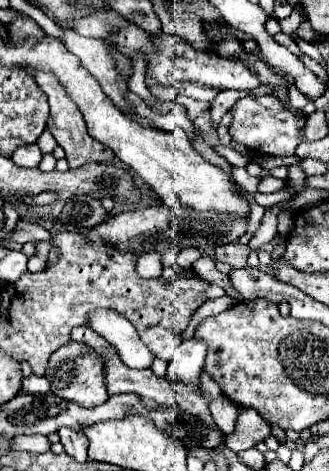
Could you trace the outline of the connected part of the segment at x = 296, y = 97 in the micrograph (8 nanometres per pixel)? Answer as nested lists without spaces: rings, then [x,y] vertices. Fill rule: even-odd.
[[[289,86],[289,100],[291,100],[291,104],[297,106],[297,108],[305,108],[305,106],[311,102],[309,96],[305,96],[297,86]]]

